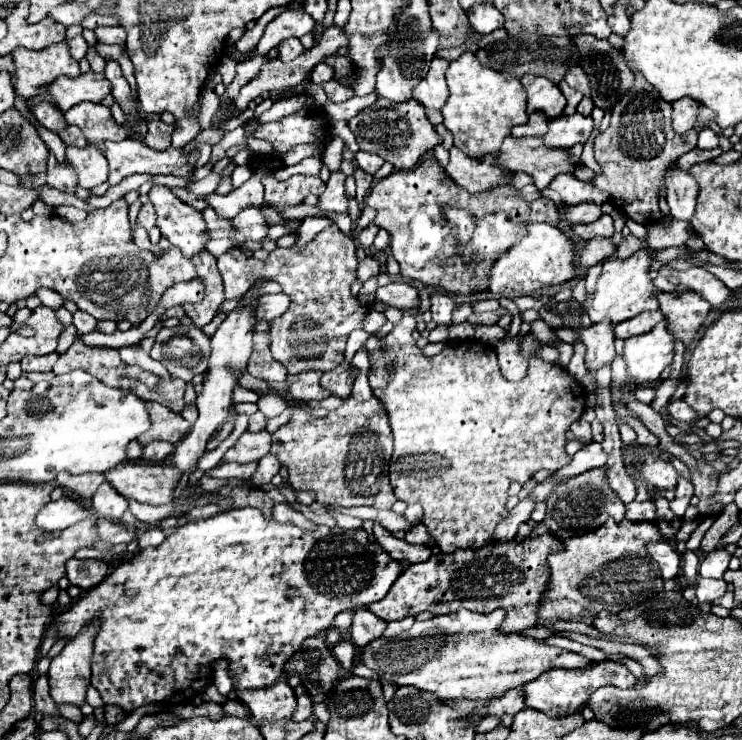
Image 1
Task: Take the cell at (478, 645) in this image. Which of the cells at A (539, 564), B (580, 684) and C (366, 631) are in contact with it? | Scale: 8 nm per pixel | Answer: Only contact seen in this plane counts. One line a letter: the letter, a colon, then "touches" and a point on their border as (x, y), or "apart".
A: touches (484, 614)
B: touches (556, 668)
C: touches (371, 641)

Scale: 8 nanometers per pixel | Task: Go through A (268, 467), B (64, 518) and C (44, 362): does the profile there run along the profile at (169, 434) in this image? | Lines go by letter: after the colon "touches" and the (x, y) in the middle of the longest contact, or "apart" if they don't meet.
A: apart
B: apart
C: apart

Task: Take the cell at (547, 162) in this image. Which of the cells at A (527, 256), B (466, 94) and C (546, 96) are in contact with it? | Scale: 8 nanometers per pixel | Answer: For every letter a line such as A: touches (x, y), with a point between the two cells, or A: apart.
A: apart
B: touches (501, 143)
C: apart

